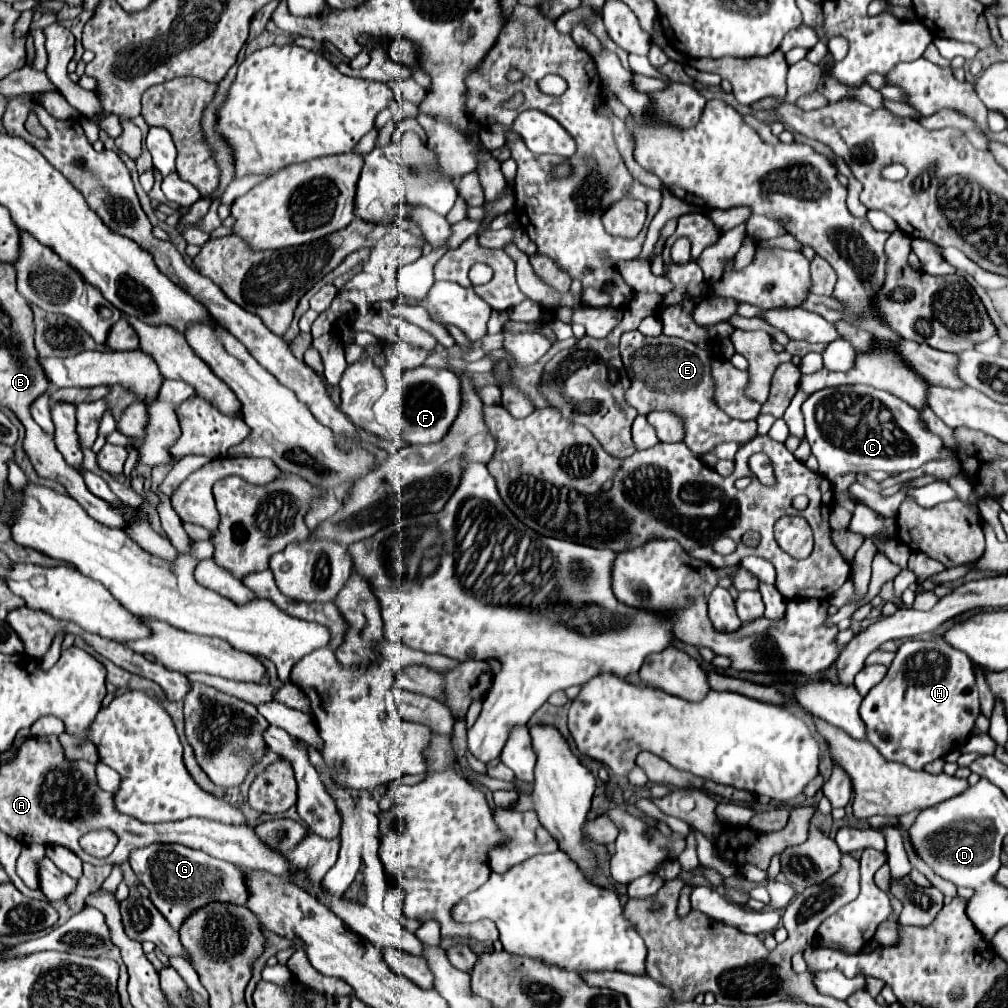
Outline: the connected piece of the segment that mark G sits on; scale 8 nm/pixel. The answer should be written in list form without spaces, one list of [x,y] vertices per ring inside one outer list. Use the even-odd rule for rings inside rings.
[[[151,844],[145,848],[137,848],[131,852],[129,862],[139,882],[149,890],[149,900],[155,904],[155,908],[159,908],[171,928],[177,930],[181,928],[183,920],[191,916],[191,912],[211,902],[245,906],[249,900],[247,876],[241,866],[207,856],[205,852],[183,844]]]

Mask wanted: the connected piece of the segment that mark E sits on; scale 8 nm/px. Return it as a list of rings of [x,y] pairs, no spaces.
[[[625,332],[621,336],[621,360],[627,366],[631,380],[625,392],[627,404],[639,414],[647,416],[653,410],[669,410],[683,420],[683,442],[693,454],[711,452],[723,442],[737,442],[745,446],[755,436],[755,420],[735,420],[715,404],[715,384],[711,376],[711,354],[693,342],[669,336],[643,336],[641,332]]]

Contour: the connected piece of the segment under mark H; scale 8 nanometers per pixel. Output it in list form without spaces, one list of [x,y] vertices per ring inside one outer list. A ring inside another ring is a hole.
[[[943,638],[937,640],[909,640],[903,642],[895,654],[887,676],[863,698],[861,718],[867,726],[869,742],[887,758],[903,762],[913,770],[923,770],[927,762],[943,758],[951,750],[963,748],[963,742],[971,736],[975,720],[979,716],[979,692],[975,684],[975,668],[965,652],[955,650]]]

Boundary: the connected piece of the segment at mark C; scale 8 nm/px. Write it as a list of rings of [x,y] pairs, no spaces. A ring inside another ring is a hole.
[[[837,386],[837,388],[825,388],[815,394],[811,394],[803,406],[805,416],[805,438],[811,444],[813,456],[819,460],[819,472],[833,480],[839,474],[865,474],[871,470],[885,470],[885,472],[905,472],[921,468],[923,464],[931,460],[939,460],[939,454],[943,450],[941,436],[933,434],[921,414],[909,406],[905,400],[899,400],[897,396],[877,390],[871,386]]]

